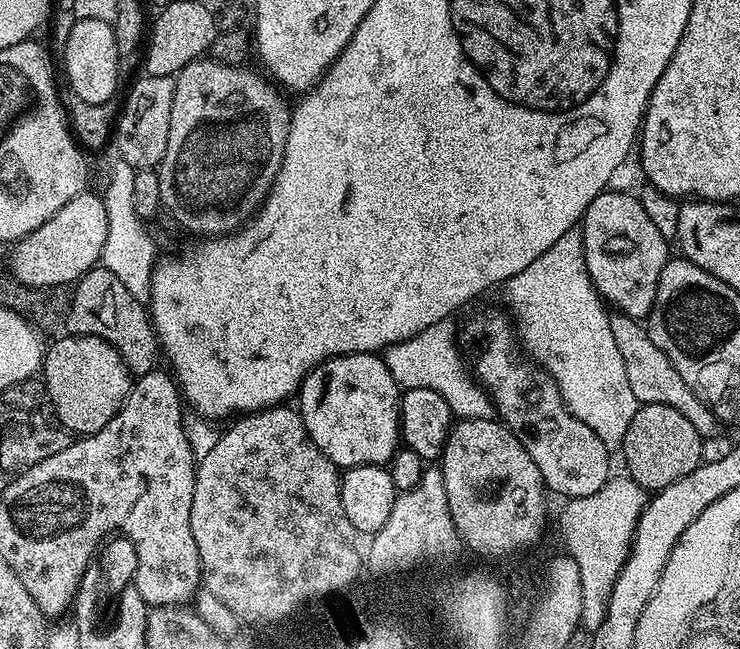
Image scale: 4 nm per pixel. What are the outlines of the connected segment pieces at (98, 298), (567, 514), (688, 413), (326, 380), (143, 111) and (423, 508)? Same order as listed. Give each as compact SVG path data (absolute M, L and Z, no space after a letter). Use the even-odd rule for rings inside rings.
M102 266L91 268L71 289L66 328L73 336L97 336L110 342L133 377L144 376L157 367L158 341L149 309L122 286L115 274Z
M629 476L611 477L601 490L584 495L580 499L569 499L560 514L560 532L566 546L565 551L578 562L582 581L582 618L581 627L588 632L596 632L606 618L606 609L610 604L610 593L620 576L621 568L632 548L633 534L636 532L638 518L648 501L647 489L638 486Z
M613 311L610 315L610 330L614 333L614 342L618 345L618 354L622 354L622 362L626 365L626 378L630 382L630 390L634 394L637 405L661 404L674 406L682 418L687 418L698 430L701 438L718 436L722 432L722 422L699 398L682 382L682 374L674 370L670 358L650 342L647 327L641 321L630 318L624 312Z
M371 352L332 356L323 360L307 378L300 383L298 411L314 446L330 458L337 468L353 468L363 464L387 465L402 444L400 435L400 397L402 389L394 382L386 362Z
M141 75L141 80L128 92L124 113L119 113L114 129L114 145L119 159L132 168L155 169L166 154L166 138L170 138L170 106L174 103L175 79L171 76Z
M438 466L425 467L418 486L397 495L394 510L390 510L390 519L386 521L386 526L382 526L382 530L375 532L371 540L372 545L366 548L366 564L376 572L408 574L411 568L416 568L427 560L436 560L439 556L451 554L452 547L457 547L458 537L454 522L450 518L450 502L446 502L444 475Z

